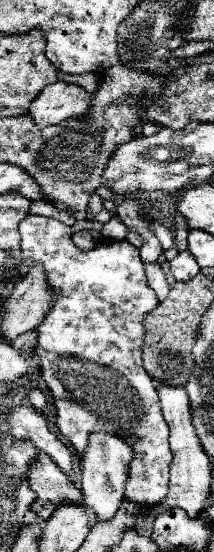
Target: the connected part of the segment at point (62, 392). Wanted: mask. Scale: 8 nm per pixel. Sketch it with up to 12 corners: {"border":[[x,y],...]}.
{"border":[[21,220],[57,302],[35,352],[77,448],[129,440],[125,500],[169,492],[169,428],[143,368],[159,302],[139,248],[81,252]]}

